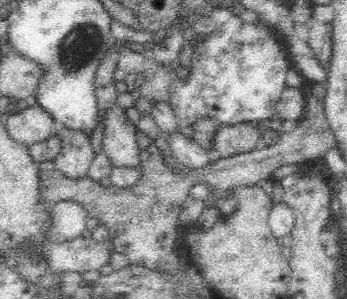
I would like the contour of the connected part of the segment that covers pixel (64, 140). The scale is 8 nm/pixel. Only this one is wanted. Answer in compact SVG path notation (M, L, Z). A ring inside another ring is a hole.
M59 127L56 136L61 139L61 148L52 160L54 168L60 170L65 178L88 176L89 166L96 155L90 143L90 136L83 131L66 127Z

